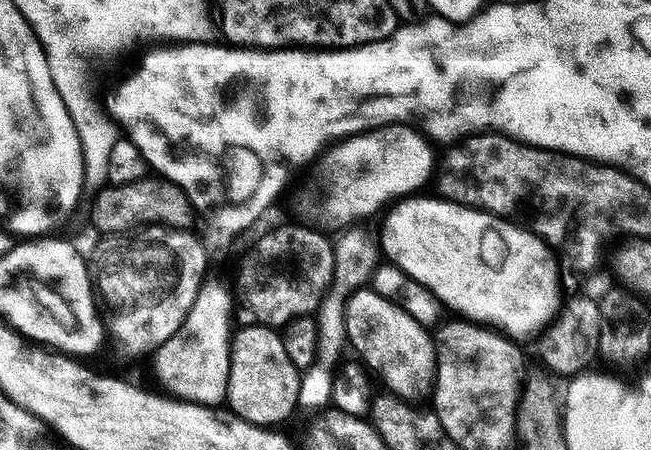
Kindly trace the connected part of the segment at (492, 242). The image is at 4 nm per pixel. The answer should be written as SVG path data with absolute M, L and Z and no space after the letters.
M416 194L391 205L392 213L384 222L384 230L378 234L383 255L392 256L393 265L424 284L443 305L457 308L460 311L457 313L465 320L491 326L509 338L532 338L544 332L562 308L557 253L547 241L515 219L495 216L483 208L469 208L466 204L453 204L443 198L431 200L422 195Z

